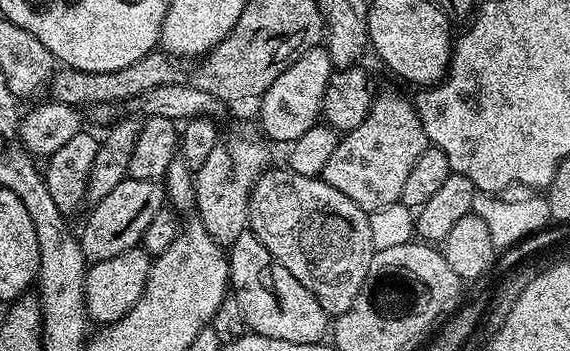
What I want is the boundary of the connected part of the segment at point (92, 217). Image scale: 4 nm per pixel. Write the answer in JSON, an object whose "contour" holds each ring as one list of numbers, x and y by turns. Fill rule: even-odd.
{"contour":[[158,179,133,180,120,182,105,198,98,200,90,209,83,229,78,229,79,245,88,262,117,258,117,254,125,254,125,250,140,247,149,222,153,222,153,214,165,207,165,188]]}

